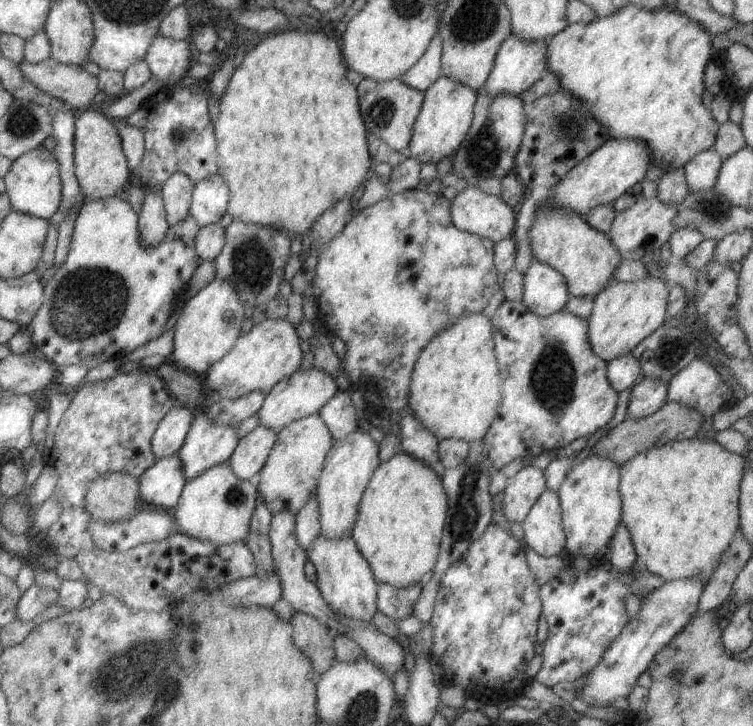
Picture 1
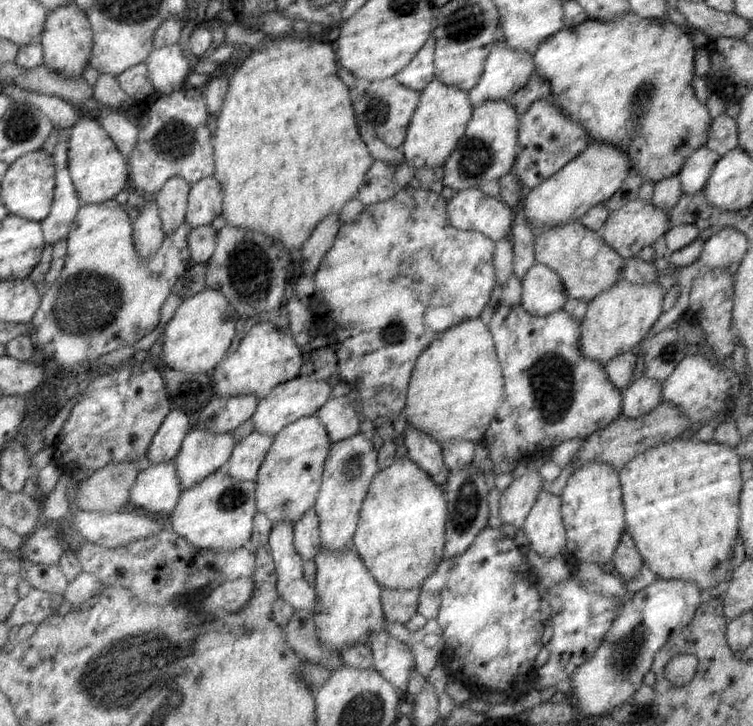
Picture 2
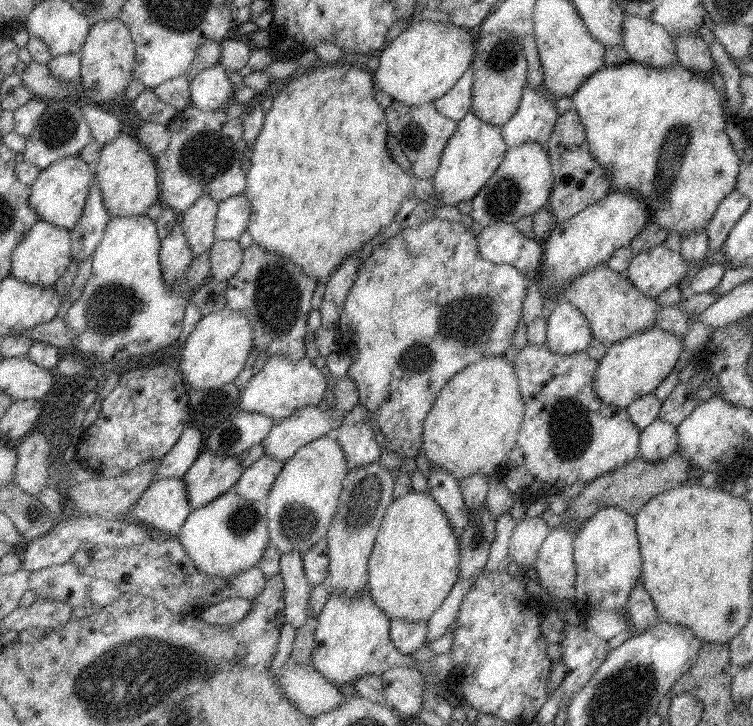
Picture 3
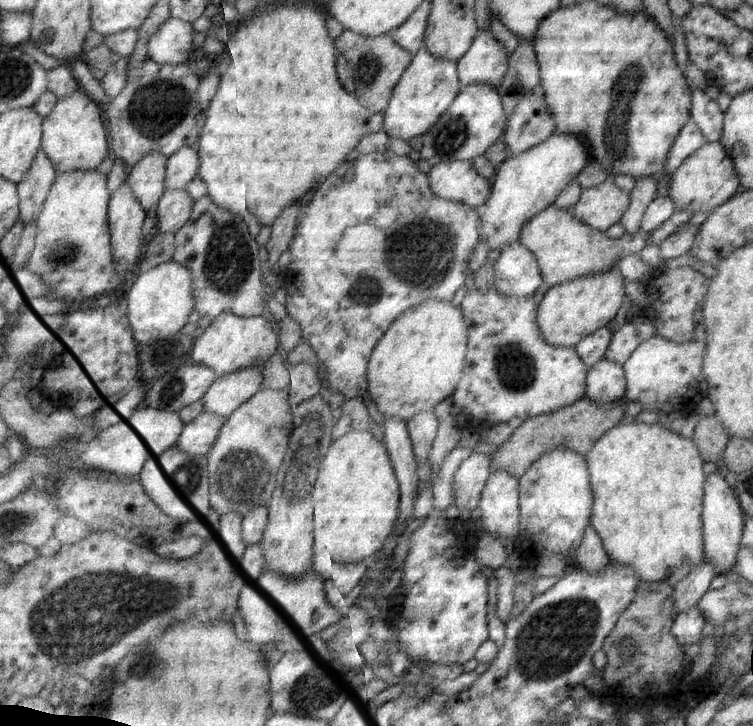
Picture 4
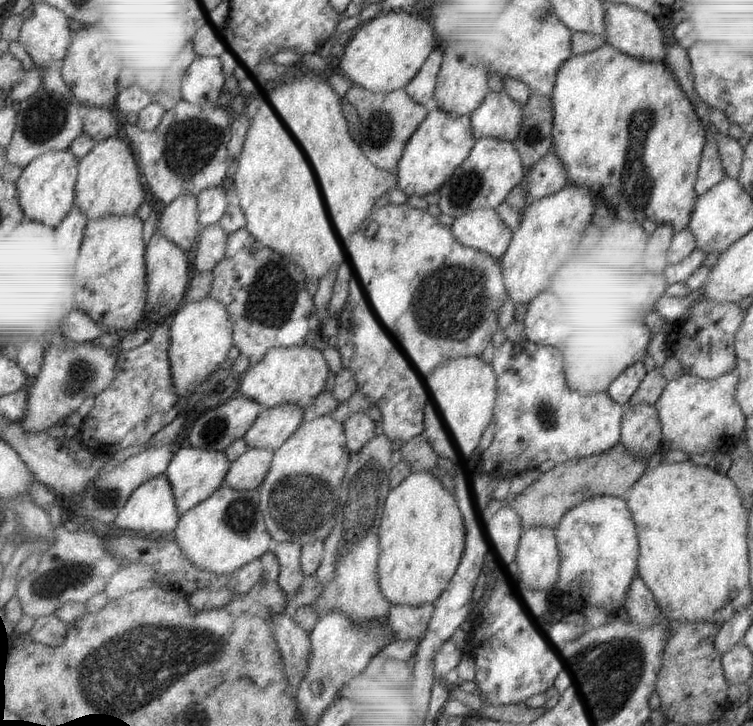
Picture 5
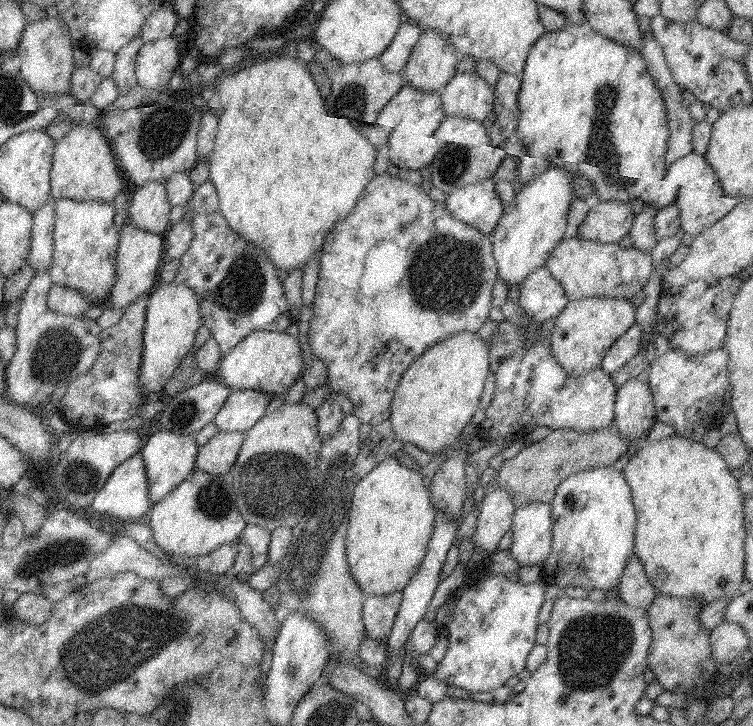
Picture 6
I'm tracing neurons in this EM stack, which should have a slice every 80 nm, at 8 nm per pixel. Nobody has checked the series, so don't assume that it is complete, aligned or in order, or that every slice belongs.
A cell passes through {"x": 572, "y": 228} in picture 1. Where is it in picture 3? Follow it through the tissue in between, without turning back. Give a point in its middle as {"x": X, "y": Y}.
{"x": 614, "y": 308}

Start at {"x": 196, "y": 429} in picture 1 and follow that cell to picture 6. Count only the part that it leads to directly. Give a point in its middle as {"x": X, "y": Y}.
{"x": 168, "y": 458}

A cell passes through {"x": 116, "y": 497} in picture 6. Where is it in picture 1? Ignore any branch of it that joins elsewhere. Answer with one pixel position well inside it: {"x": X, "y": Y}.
{"x": 161, "y": 485}

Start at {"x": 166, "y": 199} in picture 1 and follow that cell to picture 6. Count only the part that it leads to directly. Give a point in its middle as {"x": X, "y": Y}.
{"x": 148, "y": 209}

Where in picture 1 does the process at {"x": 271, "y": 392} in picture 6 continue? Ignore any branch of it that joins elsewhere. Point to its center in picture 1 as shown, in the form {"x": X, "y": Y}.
{"x": 270, "y": 352}

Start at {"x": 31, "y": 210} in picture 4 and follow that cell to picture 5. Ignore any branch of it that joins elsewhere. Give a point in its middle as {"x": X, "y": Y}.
{"x": 68, "y": 236}

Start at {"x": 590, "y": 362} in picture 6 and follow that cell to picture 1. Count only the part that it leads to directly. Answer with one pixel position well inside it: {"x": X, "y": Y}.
{"x": 622, "y": 315}

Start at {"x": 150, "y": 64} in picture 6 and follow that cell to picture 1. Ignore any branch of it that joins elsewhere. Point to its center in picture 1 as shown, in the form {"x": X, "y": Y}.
{"x": 168, "y": 61}

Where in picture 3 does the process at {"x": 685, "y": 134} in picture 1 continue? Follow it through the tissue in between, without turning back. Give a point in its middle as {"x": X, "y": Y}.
{"x": 660, "y": 134}

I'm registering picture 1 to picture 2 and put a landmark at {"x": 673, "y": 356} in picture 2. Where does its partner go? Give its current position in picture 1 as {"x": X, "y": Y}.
{"x": 676, "y": 361}

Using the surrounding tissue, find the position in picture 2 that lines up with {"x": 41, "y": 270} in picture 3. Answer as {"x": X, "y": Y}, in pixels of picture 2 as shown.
{"x": 16, "y": 266}

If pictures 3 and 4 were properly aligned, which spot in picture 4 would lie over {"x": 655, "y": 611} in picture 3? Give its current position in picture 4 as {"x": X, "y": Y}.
{"x": 599, "y": 544}

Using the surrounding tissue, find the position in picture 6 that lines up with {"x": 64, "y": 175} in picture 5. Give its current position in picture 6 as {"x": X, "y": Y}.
{"x": 38, "y": 154}

